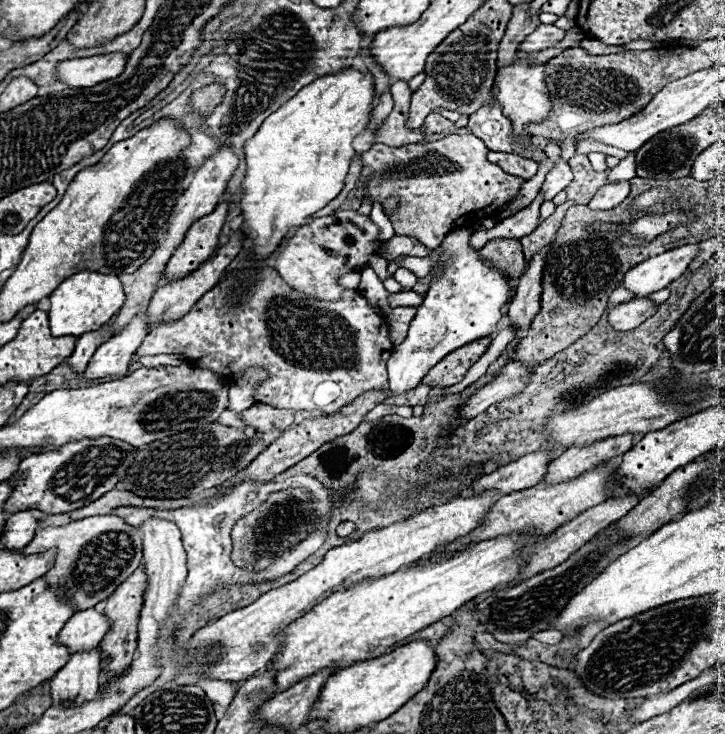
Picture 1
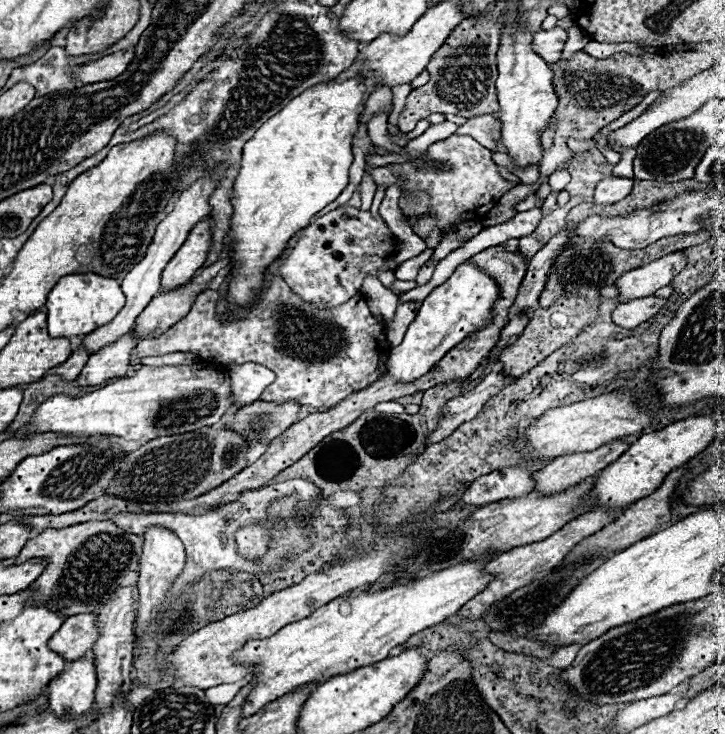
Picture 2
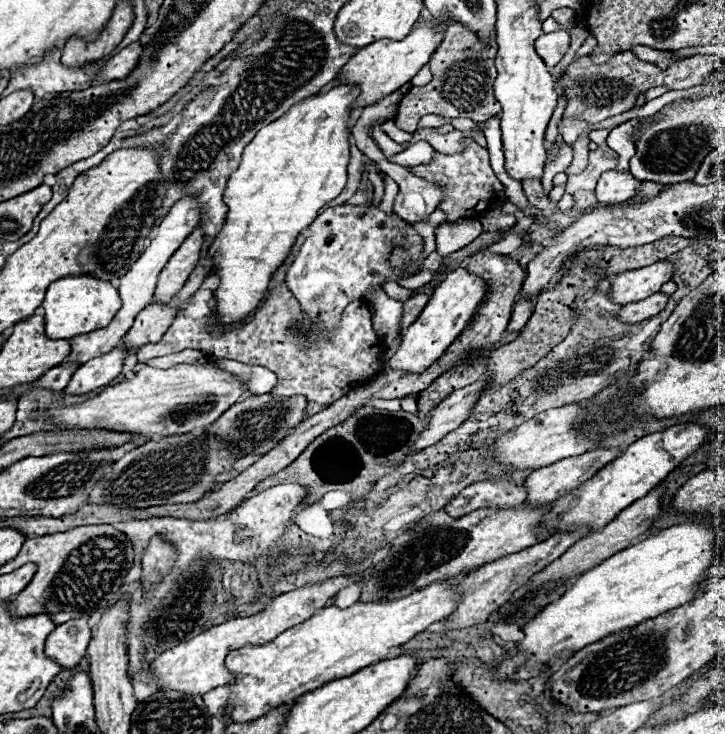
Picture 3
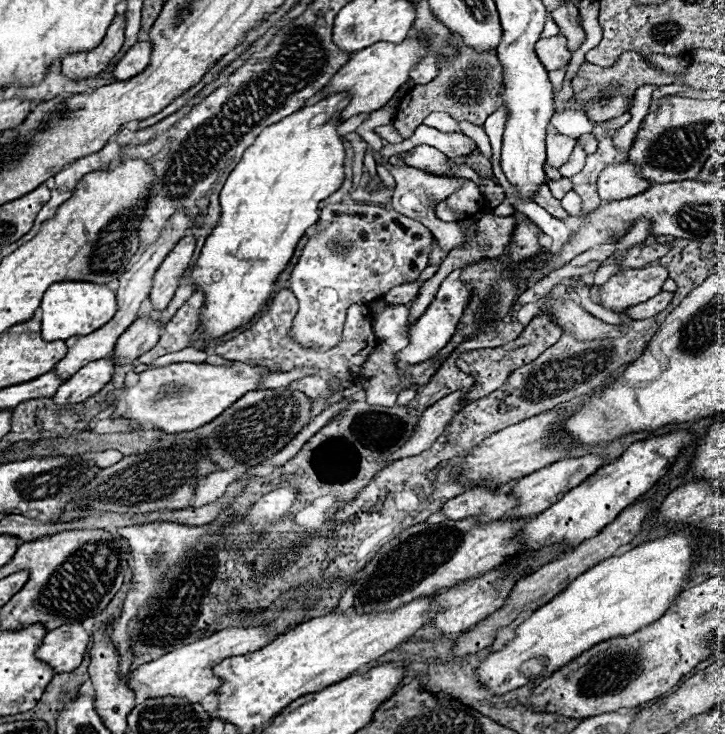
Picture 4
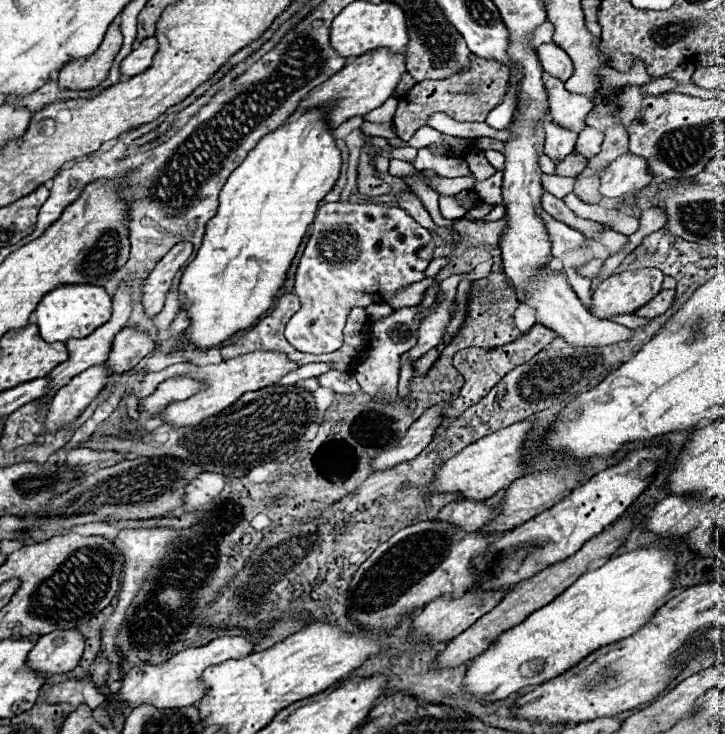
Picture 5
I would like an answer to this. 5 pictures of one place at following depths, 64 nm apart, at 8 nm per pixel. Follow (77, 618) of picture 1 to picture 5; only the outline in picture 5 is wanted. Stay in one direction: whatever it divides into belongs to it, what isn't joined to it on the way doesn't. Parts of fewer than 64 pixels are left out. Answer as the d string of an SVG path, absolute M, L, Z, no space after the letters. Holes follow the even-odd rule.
M76 628L44 634L28 654L28 666L44 674L66 674L78 666L84 642L86 638Z

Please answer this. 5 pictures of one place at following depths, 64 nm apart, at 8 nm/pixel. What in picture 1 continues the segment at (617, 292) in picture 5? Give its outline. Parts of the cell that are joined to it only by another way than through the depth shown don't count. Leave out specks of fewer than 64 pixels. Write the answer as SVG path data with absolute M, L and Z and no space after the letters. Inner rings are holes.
M686 244L652 256L630 268L622 280L622 286L630 290L636 298L644 298L646 294L668 288L670 282L674 282L688 270L698 250L700 244Z

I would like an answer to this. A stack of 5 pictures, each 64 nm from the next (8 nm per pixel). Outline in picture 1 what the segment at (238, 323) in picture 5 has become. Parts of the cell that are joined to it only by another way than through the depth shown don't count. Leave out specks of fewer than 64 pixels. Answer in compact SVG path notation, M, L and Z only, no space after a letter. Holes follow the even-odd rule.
M342 68L304 86L296 96L292 96L292 100L288 100L274 114L270 114L256 132L256 136L246 142L246 178L242 180L240 206L244 218L244 234L252 236L252 260L266 260L278 248L290 228L302 226L304 218L324 208L340 194L350 166L350 158L354 156L352 140L368 128L374 100L376 96L372 74L362 74L354 68Z

